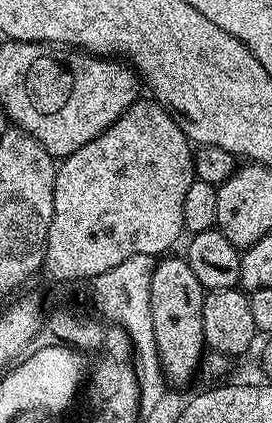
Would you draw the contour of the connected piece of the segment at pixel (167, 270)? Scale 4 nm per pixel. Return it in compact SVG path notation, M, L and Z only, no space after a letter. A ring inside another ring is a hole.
M162 256L154 263L152 272L152 332L156 336L155 349L171 387L182 386L190 382L199 373L204 357L204 324L202 323L202 305L207 296L200 280L192 268L188 268L185 257L170 258Z

